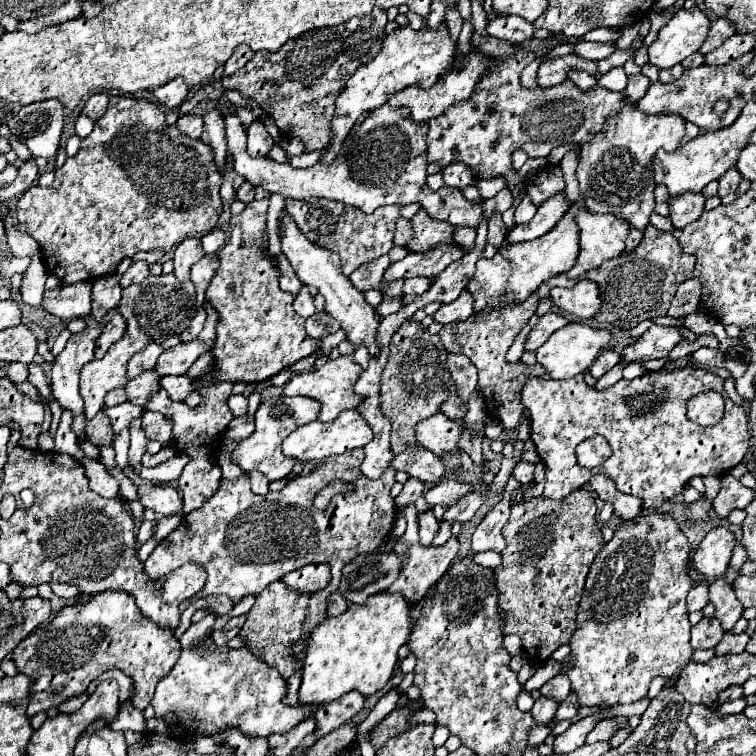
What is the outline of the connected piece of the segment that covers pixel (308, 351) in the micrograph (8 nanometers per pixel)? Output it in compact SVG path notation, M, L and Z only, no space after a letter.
M256 187L254 201L248 203L240 215L234 215L230 219L230 237L228 237L226 245L218 251L220 269L216 271L212 283L206 291L206 301L220 313L220 321L218 321L218 329L216 329L218 335L210 349L210 353L214 357L214 373L212 373L214 383L218 383L218 381L238 383L238 379L242 379L242 383L260 383L260 381L270 379L272 375L280 373L282 369L294 365L296 361L312 355L320 345L318 339L312 339L306 335L304 317L300 317L292 307L294 295L284 293L278 287L280 271L274 265L274 261L270 259L266 241L262 237L262 233L266 231L266 209L268 209L270 195L272 195L270 191Z

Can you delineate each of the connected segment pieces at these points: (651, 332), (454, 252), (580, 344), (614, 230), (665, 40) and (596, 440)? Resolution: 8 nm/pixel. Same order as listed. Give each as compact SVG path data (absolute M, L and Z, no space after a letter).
M652 325L644 335L640 335L632 345L622 351L622 365L642 361L642 359L664 359L676 343L682 341L678 327L658 327Z
M440 245L428 253L408 253L402 261L390 263L384 271L384 281L408 279L408 277L436 277L450 263L458 261L466 251L458 245Z
M568 323L566 327L562 327L554 335L550 335L550 339L538 349L536 359L546 369L550 379L570 379L570 377L576 377L578 373L584 373L590 369L590 365L596 361L598 353L608 345L610 337L612 335L606 329L596 329L586 323Z
M580 209L574 217L580 229L580 253L576 265L566 273L568 279L578 279L582 273L600 267L606 259L618 257L624 251L630 225L614 215L594 215Z
M680 9L648 45L648 63L658 69L670 69L696 53L706 39L710 19L698 9Z
M594 435L594 437L588 437L586 441L582 441L576 451L578 451L578 465L588 467L588 469L602 465L612 453L608 441L600 435Z

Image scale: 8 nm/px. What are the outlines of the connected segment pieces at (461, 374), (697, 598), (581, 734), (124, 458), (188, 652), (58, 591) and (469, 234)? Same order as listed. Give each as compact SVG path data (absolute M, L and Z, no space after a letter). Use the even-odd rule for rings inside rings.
M448 353L446 363L448 363L448 371L450 371L452 379L458 385L458 395L462 399L470 397L478 383L478 371L474 369L472 361L462 353Z
M700 583L700 585L694 585L692 591L688 593L688 613L694 613L694 611L702 611L706 605L708 605L708 583Z
M586 717L582 721L570 725L570 729L566 733L562 733L554 739L554 751L556 753L570 753L570 751L582 747L586 741L586 735L596 727L598 721L600 719L596 719L596 717Z
M124 429L114 439L114 451L116 451L116 461L120 469L124 469L128 463L128 445L130 445L130 435L128 435L128 429Z
M204 639L202 643L184 649L178 663L170 671L168 677L164 677L154 693L152 707L156 709L156 717L162 719L168 725L170 737L184 739L184 729L186 735L216 735L226 729L238 729L246 737L268 737L272 733L286 733L294 725L298 725L302 719L312 715L318 707L316 705L300 705L300 707L288 707L284 705L284 695L286 695L286 685L284 679L278 675L278 671L266 661L262 661L252 649L240 647L240 649L230 649L230 647L216 647L212 639Z
M54 583L54 585L50 585L52 587L52 591L54 591L54 595L56 597L62 597L62 599L76 599L80 593L78 593L78 589L74 587L74 585L66 585L66 583Z
M456 227L454 229L454 239L458 241L458 245L462 245L466 251L470 251L474 247L474 237L476 237L476 229L466 229L466 227Z

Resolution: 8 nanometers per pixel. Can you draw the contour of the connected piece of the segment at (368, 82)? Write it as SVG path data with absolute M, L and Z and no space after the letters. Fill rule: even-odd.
M440 25L438 29L420 29L414 31L410 27L398 27L390 35L386 35L380 53L366 65L358 67L358 71L346 81L344 91L336 99L336 113L334 121L330 123L330 141L326 145L326 151L320 155L320 163L332 163L338 153L342 151L342 143L350 135L350 129L354 127L356 119L366 113L382 107L394 93L418 85L420 89L430 89L452 65L454 61L456 43L448 35L448 27Z

